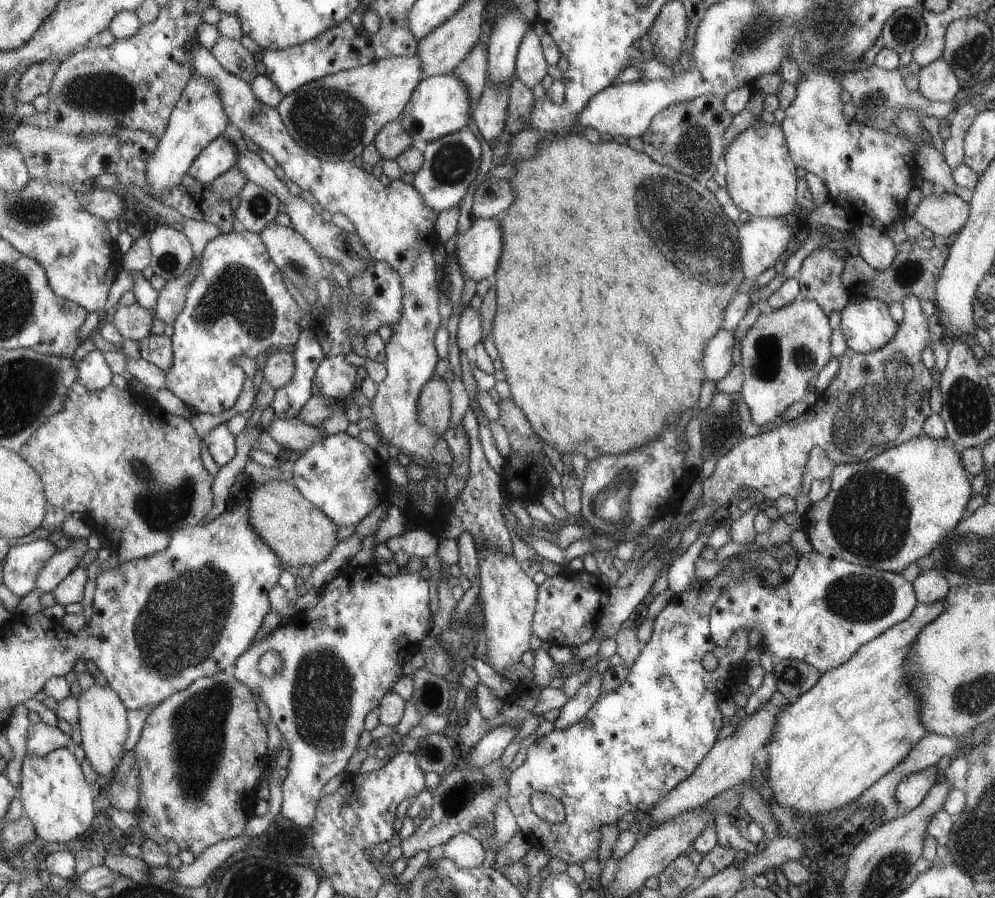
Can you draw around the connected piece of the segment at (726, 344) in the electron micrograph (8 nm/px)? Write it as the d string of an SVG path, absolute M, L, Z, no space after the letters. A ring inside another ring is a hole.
M720 328L719 332L708 341L703 354L705 380L718 382L732 368L732 348L734 348L734 331Z

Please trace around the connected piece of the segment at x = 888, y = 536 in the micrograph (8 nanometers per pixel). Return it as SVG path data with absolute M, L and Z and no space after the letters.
M922 434L886 449L870 460L836 464L830 492L805 510L801 515L801 528L810 539L814 552L826 558L840 558L855 565L901 573L910 563L928 556L946 542L962 520L970 496L972 490L961 454L950 448L946 440L934 440Z

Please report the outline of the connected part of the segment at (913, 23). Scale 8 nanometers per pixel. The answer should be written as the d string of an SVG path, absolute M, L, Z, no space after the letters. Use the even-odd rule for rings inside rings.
M900 7L886 19L881 34L885 38L885 46L894 49L899 55L914 53L927 35L927 24L917 8Z

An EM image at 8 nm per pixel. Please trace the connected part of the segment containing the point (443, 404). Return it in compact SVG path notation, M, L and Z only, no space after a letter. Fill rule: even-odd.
M433 378L420 393L418 400L419 420L439 437L449 429L450 390L444 379Z

